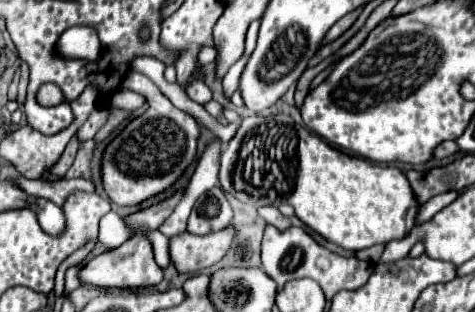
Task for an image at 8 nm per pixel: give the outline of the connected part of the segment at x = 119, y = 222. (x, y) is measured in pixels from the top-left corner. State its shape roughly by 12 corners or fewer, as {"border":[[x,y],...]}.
{"border":[[109,211],[101,219],[99,241],[111,249],[129,239],[123,219]]}

